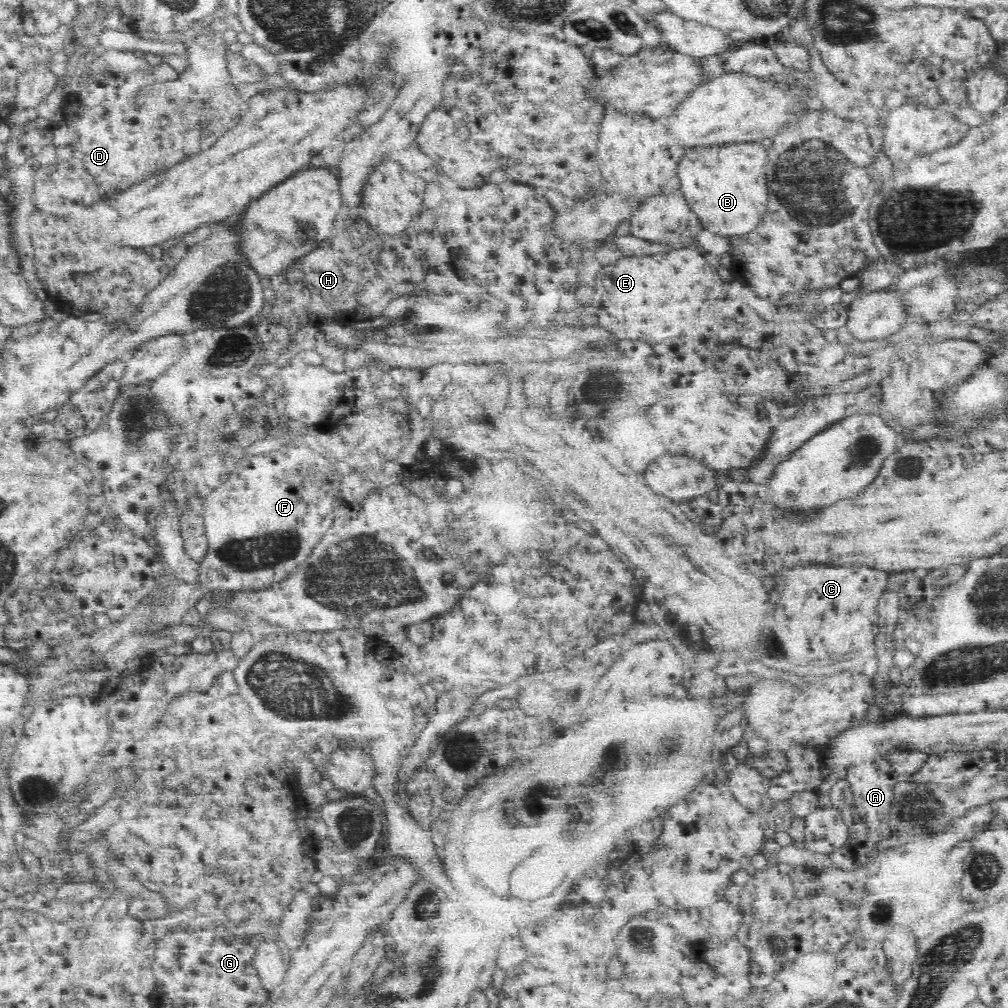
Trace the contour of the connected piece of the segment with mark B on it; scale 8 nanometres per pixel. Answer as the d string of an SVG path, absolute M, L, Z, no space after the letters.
M728 141L710 144L710 146L698 146L698 148L684 144L680 162L674 168L673 180L678 180L678 182L672 182L670 187L688 207L689 212L694 212L700 218L700 224L704 230L726 237L747 235L750 230L754 230L760 224L762 216L768 210L769 198L768 190L766 190L766 176L764 176L767 160L766 152L764 152L766 147L764 143L746 141Z

